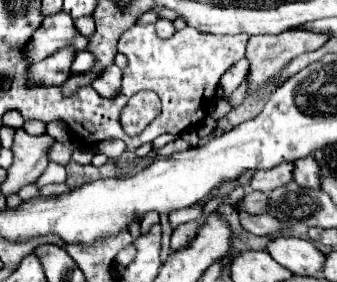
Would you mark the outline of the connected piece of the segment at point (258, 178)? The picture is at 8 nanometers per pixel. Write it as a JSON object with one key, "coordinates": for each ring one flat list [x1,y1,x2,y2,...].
{"coordinates":[[278,164,270,170,256,170,250,188,260,190,260,192,270,192,272,188,280,188,292,180,292,164]]}

